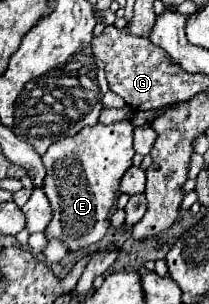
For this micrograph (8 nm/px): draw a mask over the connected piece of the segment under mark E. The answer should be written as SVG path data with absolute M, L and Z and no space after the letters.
M130 121L114 125L98 123L48 147L42 155L46 167L42 189L52 205L52 221L44 229L46 239L62 241L68 251L90 249L96 241L102 241L110 227L108 221L116 211L122 175L132 165L132 131Z

